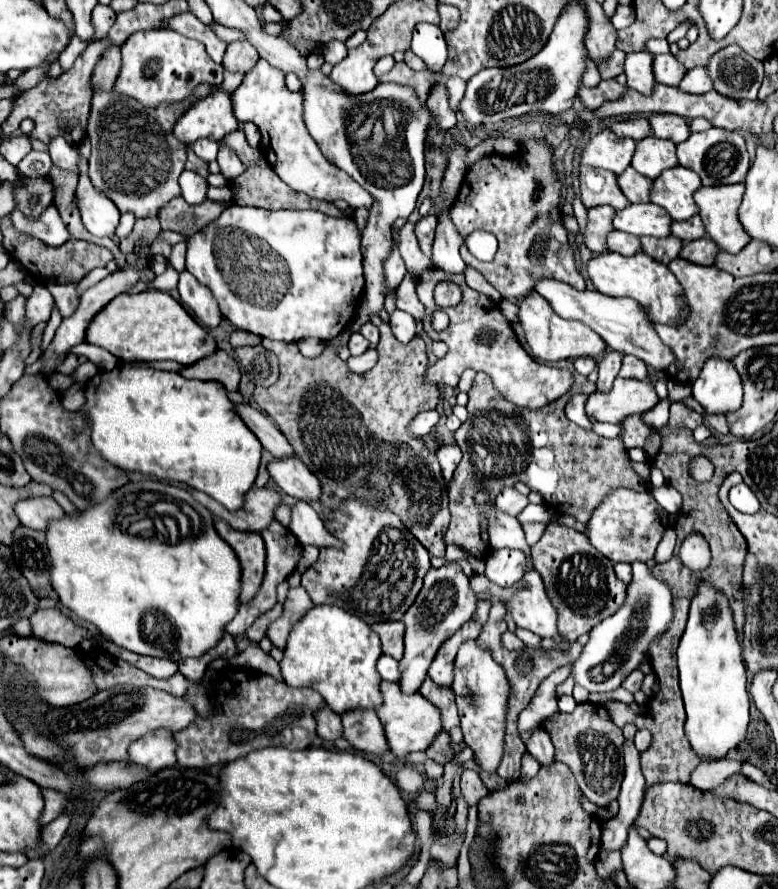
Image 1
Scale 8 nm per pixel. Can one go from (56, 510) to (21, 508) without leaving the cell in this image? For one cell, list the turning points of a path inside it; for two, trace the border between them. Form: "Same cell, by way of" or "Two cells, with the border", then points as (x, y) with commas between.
Same cell, by way of (38, 508)

